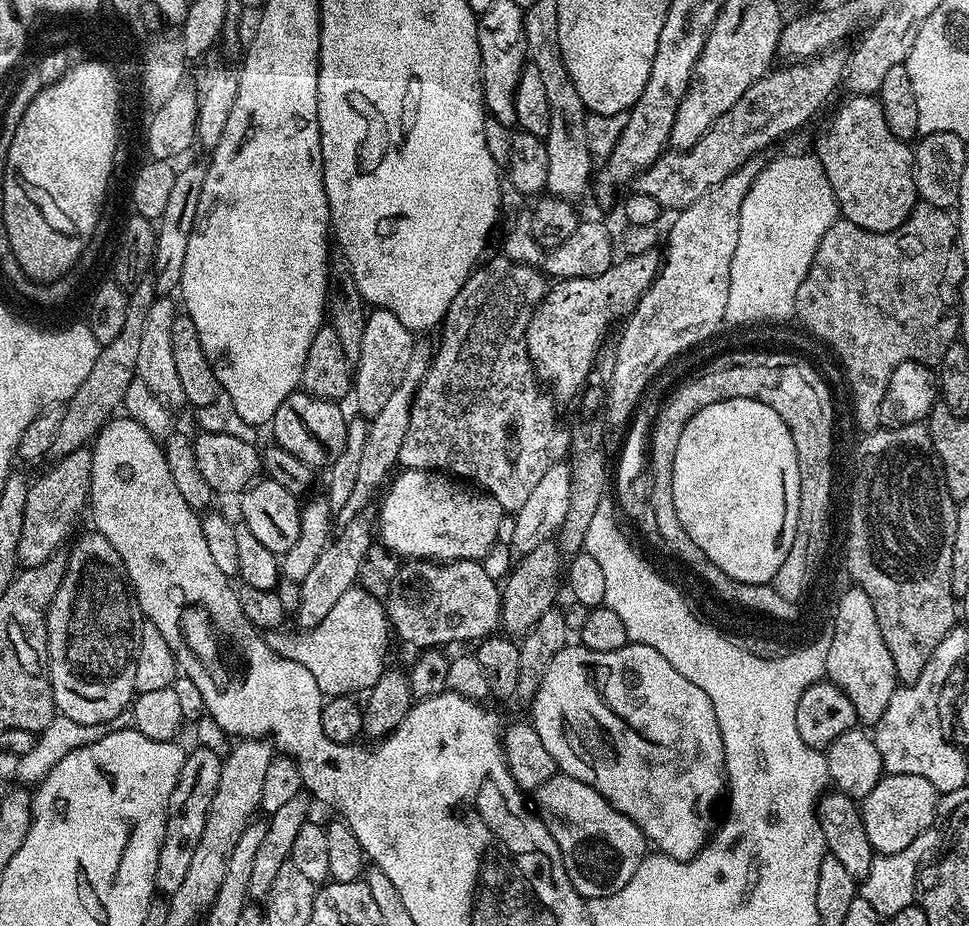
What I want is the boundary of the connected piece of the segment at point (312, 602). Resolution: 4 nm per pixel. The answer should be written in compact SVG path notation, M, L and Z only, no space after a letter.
M359 514L348 524L343 525L331 537L327 548L322 550L318 562L311 567L310 574L300 582L302 598L298 601L298 610L294 613L294 620L301 624L301 629L312 629L330 613L338 598L342 597L358 581L360 567L367 556L367 550L374 543L374 524L367 520L367 515Z

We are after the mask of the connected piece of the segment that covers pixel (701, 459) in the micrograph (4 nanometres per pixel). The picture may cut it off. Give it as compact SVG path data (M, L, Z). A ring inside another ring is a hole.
M730 398L723 404L711 404L703 408L698 414L694 414L694 418L687 422L674 457L674 466L676 467L673 478L674 510L677 511L683 529L686 530L687 534L690 534L695 545L706 554L706 558L714 566L718 566L719 570L728 574L730 578L750 584L772 582L780 564L785 561L784 528L792 528L792 520L784 520L784 496L792 496L792 464L795 461L794 438L788 436L786 422L782 422L778 418L778 414L774 414L770 410L770 406L757 404L750 398Z

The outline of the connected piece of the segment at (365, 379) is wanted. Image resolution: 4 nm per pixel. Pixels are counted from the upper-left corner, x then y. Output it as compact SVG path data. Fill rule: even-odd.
M372 308L366 318L366 330L362 330L362 350L354 362L354 397L361 417L374 417L390 399L402 382L406 365L414 345L414 334L390 310Z

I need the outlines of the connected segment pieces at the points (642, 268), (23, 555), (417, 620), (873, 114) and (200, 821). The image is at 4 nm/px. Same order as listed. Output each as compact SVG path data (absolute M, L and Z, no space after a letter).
M647 252L641 256L624 256L612 263L606 274L598 274L598 278L557 280L545 291L539 306L532 309L532 317L524 332L524 348L528 351L528 363L532 366L535 379L541 385L547 386L553 397L575 397L587 385L595 354L605 343L604 335L607 334L608 327L615 320L620 322L631 315L639 300L646 294L647 288L654 282L656 273L661 268L661 261L656 252Z
M83 447L50 464L37 480L33 479L28 485L26 510L22 513L22 534L16 551L21 569L42 566L42 562L61 551L65 547L64 539L71 534L72 527L79 522L83 512L85 515L90 504L91 451Z
M405 559L399 565L397 573L394 574L393 580L390 582L389 592L386 597L386 609L389 625L397 636L405 640L408 644L413 644L416 650L426 648L440 648L448 646L444 644L460 644L463 640L472 640L471 642L479 642L486 636L491 636L500 628L500 593L501 585L497 581L490 578L490 574L486 574L483 563L478 560L453 560L451 562L437 562L435 560L409 560Z
M875 95L847 97L836 108L836 113L828 120L824 133L816 140L814 155L820 161L822 170L826 170L826 178L830 178L830 186L834 190L834 198L839 215L843 219L854 222L854 226L862 226L871 232L892 232L916 207L916 179L912 173L913 149L909 141L899 140L890 134L890 126L886 126L886 116L882 114L882 106Z
M199 746L193 747L193 749L193 752L189 751L185 755L182 762L182 774L178 774L170 794L168 817L164 827L164 841L162 850L158 850L156 892L160 894L171 894L174 890L178 890L178 886L182 886L182 881L186 878L186 873L190 871L190 861L194 858L194 850L198 847L198 842L202 842L202 830L206 827L206 814L210 810L210 802L214 802L214 790L218 790L218 778L222 774L222 759L214 754L213 750Z

